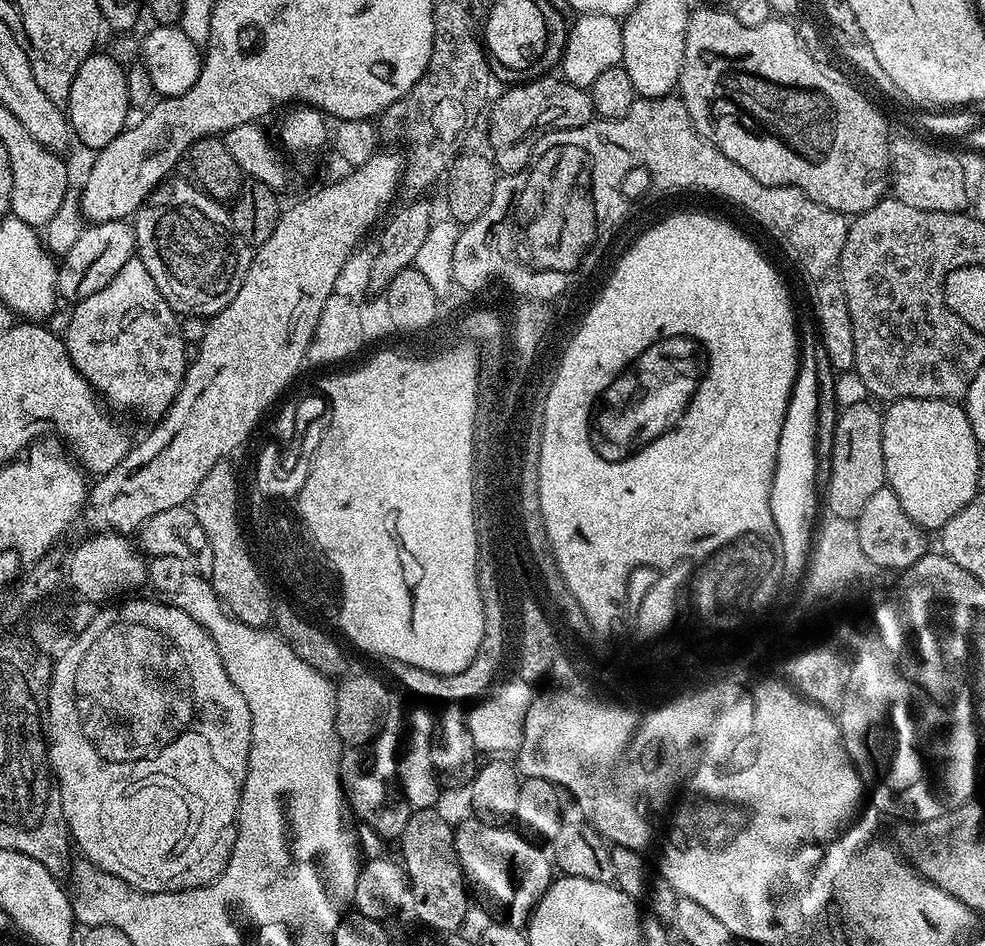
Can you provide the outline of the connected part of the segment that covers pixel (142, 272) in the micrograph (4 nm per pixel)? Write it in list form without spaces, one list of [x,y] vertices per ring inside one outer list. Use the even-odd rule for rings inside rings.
[[[132,255],[108,285],[79,301],[73,308],[76,309],[68,320],[68,329],[62,332],[70,362],[74,362],[74,366],[87,378],[92,389],[113,409],[137,412],[138,415],[145,416],[148,422],[159,420],[172,405],[182,386],[184,372],[190,363],[190,352],[184,349],[184,336],[176,321],[179,320],[177,313],[172,311],[166,298],[162,298],[158,286],[154,286],[154,278],[150,278],[150,270],[146,270],[139,255]]]

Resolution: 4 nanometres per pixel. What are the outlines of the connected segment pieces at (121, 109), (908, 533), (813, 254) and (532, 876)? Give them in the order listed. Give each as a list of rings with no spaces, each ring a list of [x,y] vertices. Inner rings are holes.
[[[107,51],[104,52],[93,52],[86,62],[82,62],[82,66],[78,66],[78,74],[74,74],[74,83],[70,85],[66,101],[66,115],[75,139],[77,136],[91,150],[105,148],[129,123],[125,65]]]
[[[887,486],[879,488],[866,501],[866,506],[862,506],[854,523],[858,530],[858,546],[862,546],[866,558],[870,558],[870,562],[874,562],[874,566],[882,570],[888,568],[907,570],[918,558],[927,556],[930,551],[929,533],[915,524],[910,514],[906,514],[906,510],[902,510],[902,502],[898,502],[898,494],[894,494],[894,490]]]
[[[679,95],[637,98],[622,118],[594,118],[586,126],[549,130],[533,143],[532,154],[540,162],[536,170],[548,168],[548,188],[536,186],[536,174],[530,170],[526,170],[526,190],[522,186],[522,170],[497,179],[485,213],[472,224],[463,225],[458,242],[454,242],[452,279],[457,289],[465,288],[469,294],[483,292],[498,275],[507,278],[515,290],[530,297],[547,297],[560,292],[564,284],[558,281],[557,273],[576,268],[580,260],[588,260],[588,264],[592,264],[592,256],[596,256],[596,248],[600,248],[600,244],[604,245],[608,228],[620,220],[620,204],[624,204],[620,184],[628,180],[628,168],[663,164],[667,173],[664,183],[715,189],[716,198],[745,208],[780,243],[781,250],[800,267],[808,283],[816,324],[820,327],[818,344],[828,353],[833,371],[839,374],[855,369],[850,306],[846,306],[846,294],[840,281],[840,259],[842,246],[846,246],[849,217],[843,212],[831,212],[794,186],[760,184],[754,174],[746,174],[738,162],[730,162],[722,150],[697,134]],[[510,182],[516,194],[522,196],[522,208],[530,204],[528,214],[532,212],[530,198],[534,188],[542,190],[536,192],[542,196],[542,204],[534,214],[534,222],[532,214],[526,218],[528,222],[520,222],[524,238],[500,242],[504,226],[516,226],[516,222],[508,218],[516,216],[516,212],[506,204]]]
[[[471,818],[455,825],[454,850],[458,854],[465,881],[473,889],[476,887],[478,891],[488,895],[488,904],[496,911],[495,919],[510,927],[523,929],[542,894],[546,894],[546,890],[552,885],[554,865],[549,853],[539,848],[539,843],[533,842],[527,835],[524,837],[519,834],[524,835],[515,827],[487,824]]]

